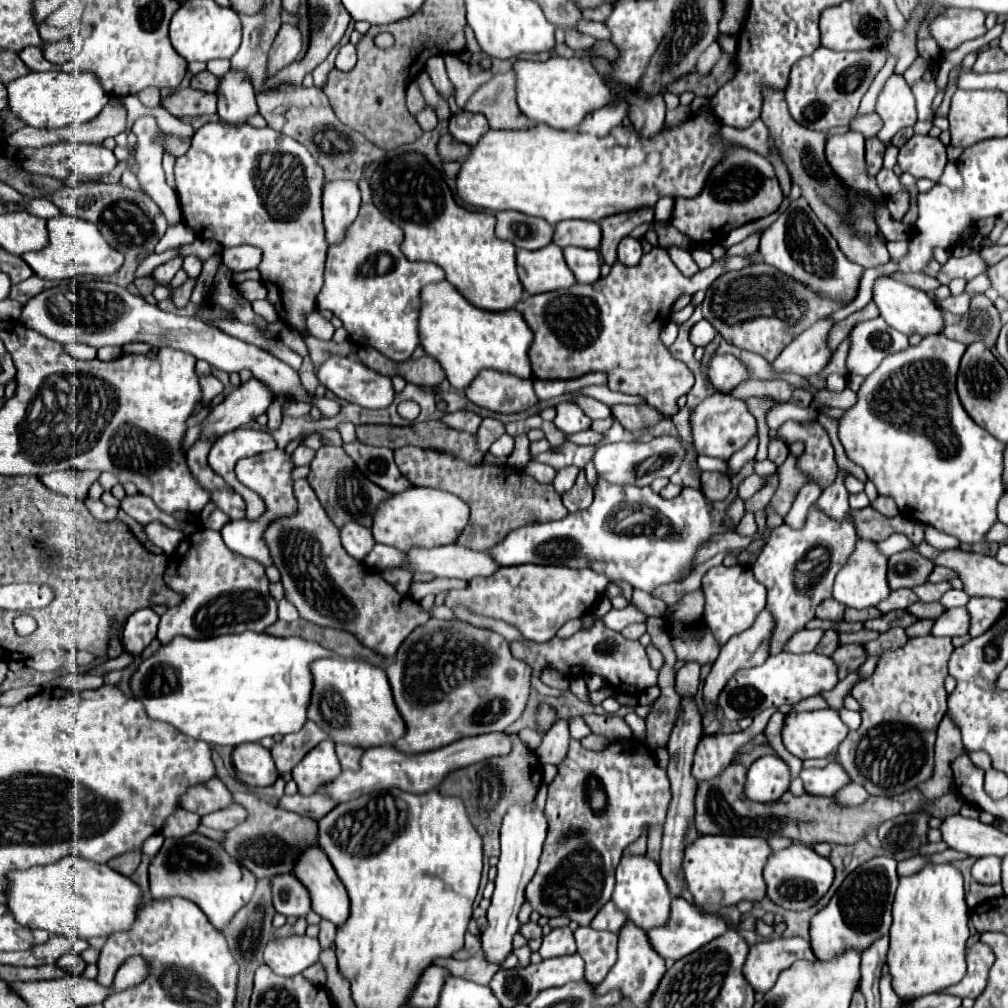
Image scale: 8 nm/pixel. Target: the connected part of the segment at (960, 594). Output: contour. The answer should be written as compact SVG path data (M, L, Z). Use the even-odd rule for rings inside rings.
M948 590L942 598L940 598L940 604L944 608L954 608L954 606L964 606L970 598L966 596L964 590Z

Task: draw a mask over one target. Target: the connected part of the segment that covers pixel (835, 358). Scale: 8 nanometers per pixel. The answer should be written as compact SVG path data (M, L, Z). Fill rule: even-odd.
M846 336L840 346L836 348L836 352L832 354L830 362L826 364L826 368L818 374L820 378L828 378L830 374L840 374L844 378L848 378L848 368L846 368L846 358L848 358L848 350L850 350L850 336Z

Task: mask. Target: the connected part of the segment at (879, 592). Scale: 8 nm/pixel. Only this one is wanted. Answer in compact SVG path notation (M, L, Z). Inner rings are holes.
M862 540L862 544L858 544L856 558L850 560L850 564L846 564L846 568L842 568L838 572L836 582L834 582L834 590L832 590L832 598L848 608L876 606L878 602L882 602L890 594L890 588L886 584L886 562L888 560L876 550L874 542Z

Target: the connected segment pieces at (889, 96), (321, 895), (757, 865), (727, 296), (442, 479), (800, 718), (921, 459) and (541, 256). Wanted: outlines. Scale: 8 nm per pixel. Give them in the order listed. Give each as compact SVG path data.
M892 74L886 80L876 100L876 114L884 122L882 130L878 132L878 138L882 142L892 140L898 130L916 124L916 102L910 92L910 86L902 76Z
M322 848L304 852L294 868L294 874L310 888L312 910L316 914L336 926L342 926L350 918L348 892Z
M698 836L690 848L684 850L684 878L690 892L694 892L694 900L706 908L706 912L718 912L724 906L738 904L740 900L758 902L766 896L766 882L762 870L772 854L772 848L766 838L760 836Z
M764 262L718 276L706 290L706 298L702 302L704 318L722 334L728 344L756 352L768 362L772 362L800 332L838 308L840 304L810 296L802 284L790 280L790 276L770 268Z
M404 446L394 450L394 458L400 472L414 486L430 486L452 492L470 506L470 514L474 516L474 526L466 526L462 534L456 538L456 544L462 544L470 550L492 548L506 532L510 532L510 528L520 528L532 522L562 520L568 514L560 494L554 490L552 484L538 484L534 478L520 474L510 466L494 466L494 464L468 466L446 454L414 446Z
M826 708L786 716L782 742L786 750L800 760L826 758L836 752L838 744L846 738L846 734L848 726L842 722L840 714Z
M930 334L926 338L922 338L922 342L918 346L910 346L894 356L888 356L880 368L870 374L866 378L866 382L862 384L860 392L858 392L858 402L846 410L846 416L840 418L840 428L838 428L838 436L840 436L840 442L848 454L848 458L862 466L864 472L868 474L868 478L874 480L876 488L878 488L878 494L884 494L884 496L892 496L894 502L898 504L900 508L900 514L910 518L910 520L918 520L922 524L930 524L934 526L936 530L940 532L946 532L954 538L960 540L960 544L976 544L976 542L984 542L986 540L986 534L988 530L996 524L996 504L998 500L1002 498L1004 494L1004 484L1002 484L1002 470L1004 470L1004 464L1002 464L1002 448L1004 444L1000 440L996 440L990 432L986 432L984 428L980 428L978 424L974 424L974 420L970 420L970 416L966 414L966 410L962 408L960 400L958 400L958 394L956 394L956 372L958 372L958 366L960 366L960 358L964 354L966 346L962 342L954 342L954 340L948 340L944 334Z
M550 244L540 250L518 250L516 252L518 276L526 294L540 294L570 288L576 278L568 268L562 248Z

